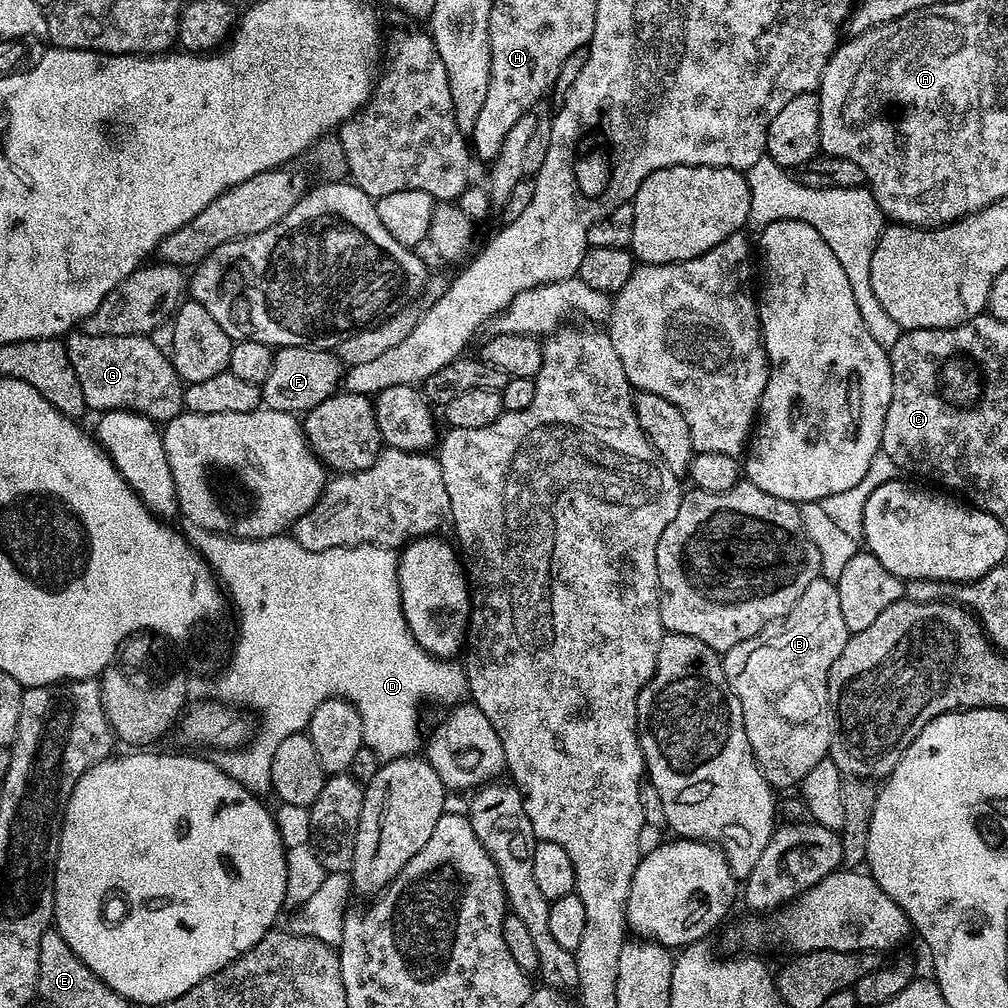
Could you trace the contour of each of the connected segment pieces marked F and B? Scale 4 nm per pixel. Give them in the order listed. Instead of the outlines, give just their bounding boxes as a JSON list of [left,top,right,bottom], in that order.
[[259,346,345,414],[723,578,850,789]]

